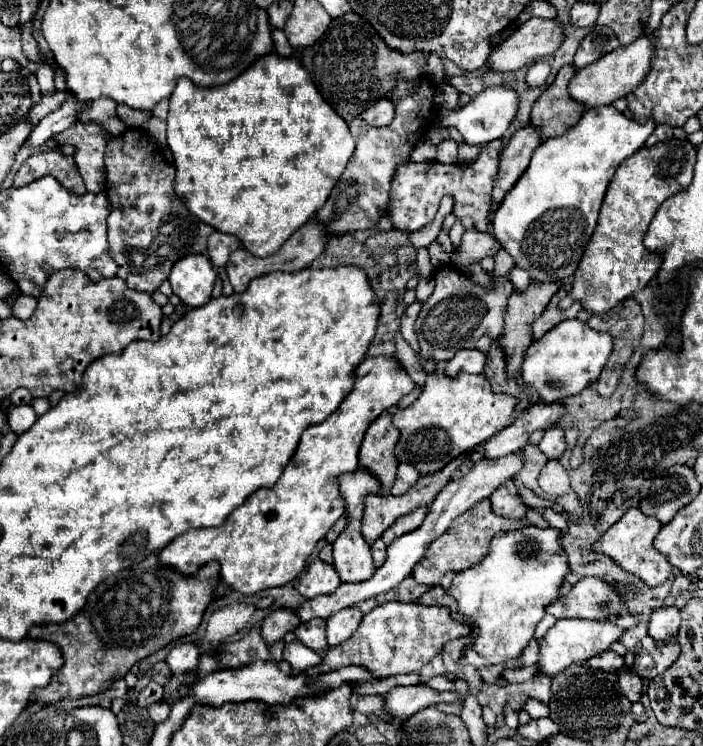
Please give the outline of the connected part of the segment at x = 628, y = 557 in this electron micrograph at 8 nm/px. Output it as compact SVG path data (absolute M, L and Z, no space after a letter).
M638 508L628 510L620 522L616 522L614 526L608 528L608 532L592 546L596 552L602 552L606 556L610 556L616 564L620 564L624 570L640 576L648 586L660 586L662 582L666 582L666 578L672 572L672 564L668 562L668 558L664 558L664 554L660 554L654 548L654 538L658 534L658 530L662 528L660 520L656 518L648 518L644 512L640 512Z

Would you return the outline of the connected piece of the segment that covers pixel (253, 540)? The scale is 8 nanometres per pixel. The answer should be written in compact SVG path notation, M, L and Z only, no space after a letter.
M392 356L388 358L366 358L354 372L354 388L350 394L342 400L336 412L332 412L324 422L312 424L304 430L300 444L296 448L296 454L284 468L282 476L272 488L258 488L254 494L250 494L244 504L240 504L228 520L224 520L218 528L200 528L200 530L188 530L186 534L176 536L164 550L160 550L160 564L172 566L174 570L190 576L196 574L198 568L202 568L208 562L220 564L220 582L230 586L234 592L242 596L252 596L256 592L262 592L266 588L284 586L286 582L294 580L306 566L308 556L316 548L318 540L326 536L326 532L332 528L332 524L344 516L344 502L338 492L338 476L346 472L354 472L358 468L358 448L362 444L366 428L372 424L374 418L378 418L384 410L398 404L402 396L410 394L414 390L412 378L400 368L400 362Z

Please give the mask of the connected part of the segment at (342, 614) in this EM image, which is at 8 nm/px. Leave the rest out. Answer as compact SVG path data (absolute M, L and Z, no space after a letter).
M348 608L348 610L340 610L336 614L332 614L332 618L326 620L326 642L328 648L334 648L338 644L342 644L344 640L348 640L354 630L358 628L362 620L362 612L358 608Z

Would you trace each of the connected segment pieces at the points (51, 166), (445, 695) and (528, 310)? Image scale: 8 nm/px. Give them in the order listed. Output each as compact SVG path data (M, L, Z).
M58 146L52 152L42 152L42 154L34 154L30 156L20 170L14 176L14 186L26 186L42 176L54 176L66 190L74 192L74 194L84 194L84 182L82 176L78 174L78 168L74 164L74 160L70 156L62 156Z
M426 684L396 686L386 694L386 710L396 718L408 718L422 708L456 700L460 700L458 692L438 692Z
M530 284L530 288L526 292L514 292L508 300L508 310L504 316L504 332L498 338L498 344L506 356L506 372L510 378L516 378L522 366L522 356L524 350L528 348L528 344L532 342L532 324L536 318L540 318L540 314L546 310L550 298L558 292L560 284Z

